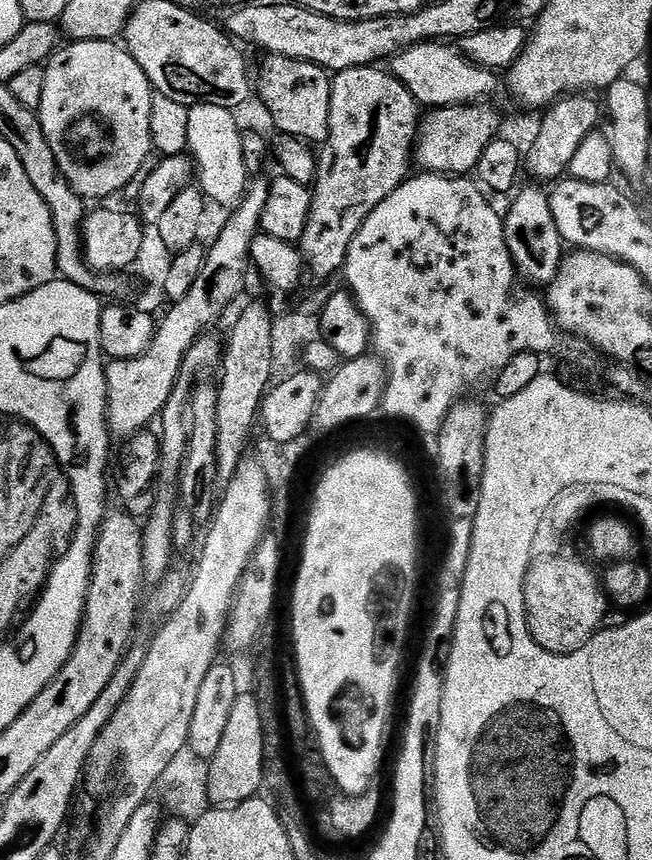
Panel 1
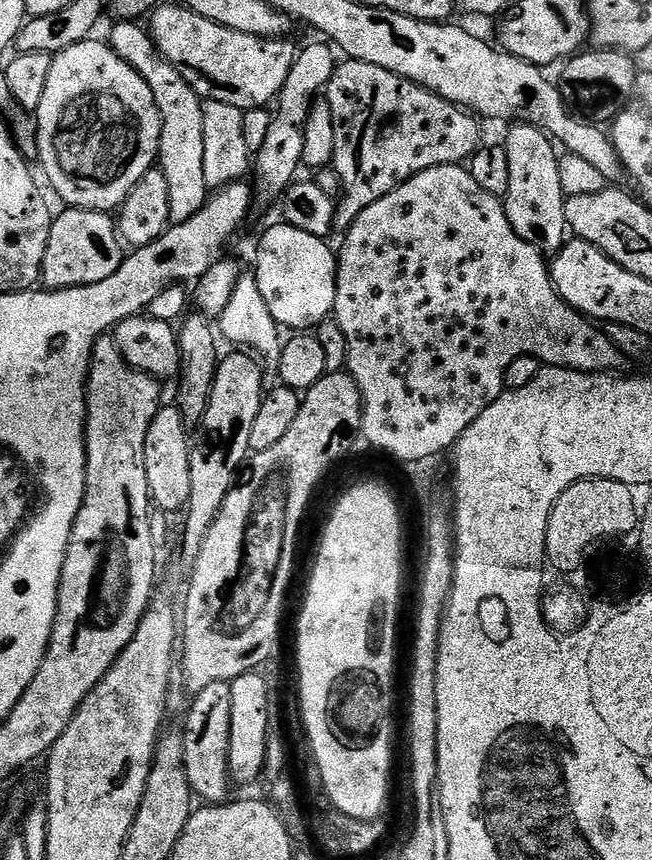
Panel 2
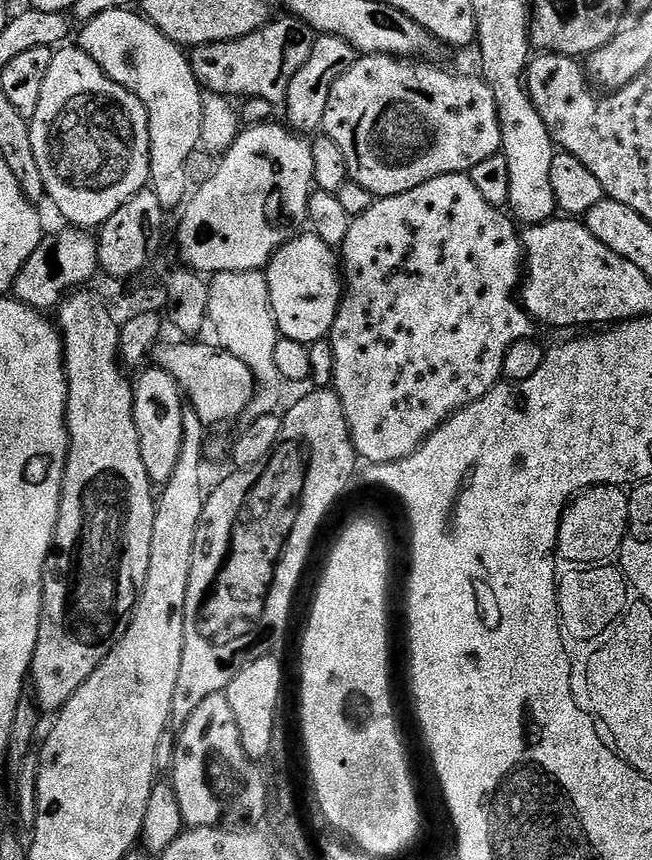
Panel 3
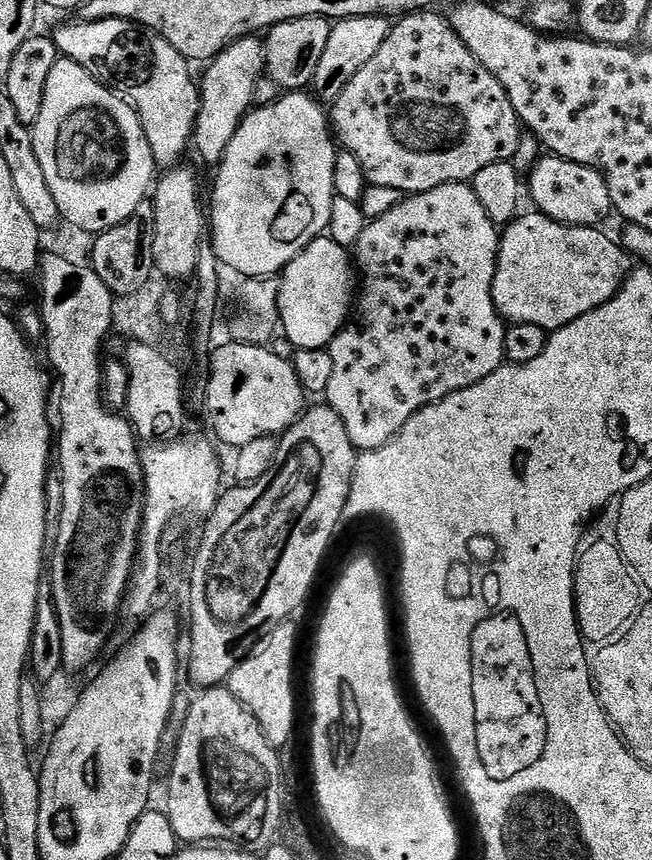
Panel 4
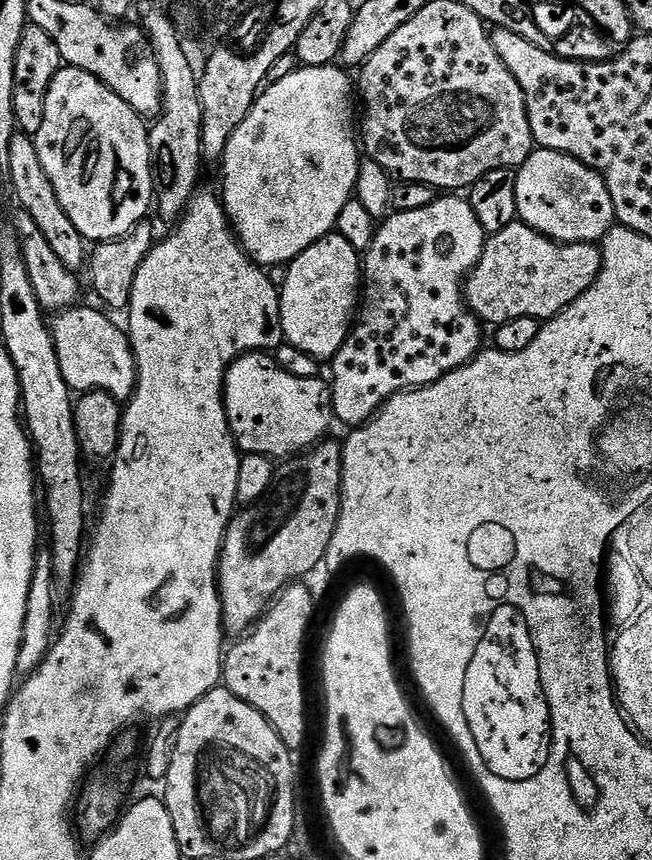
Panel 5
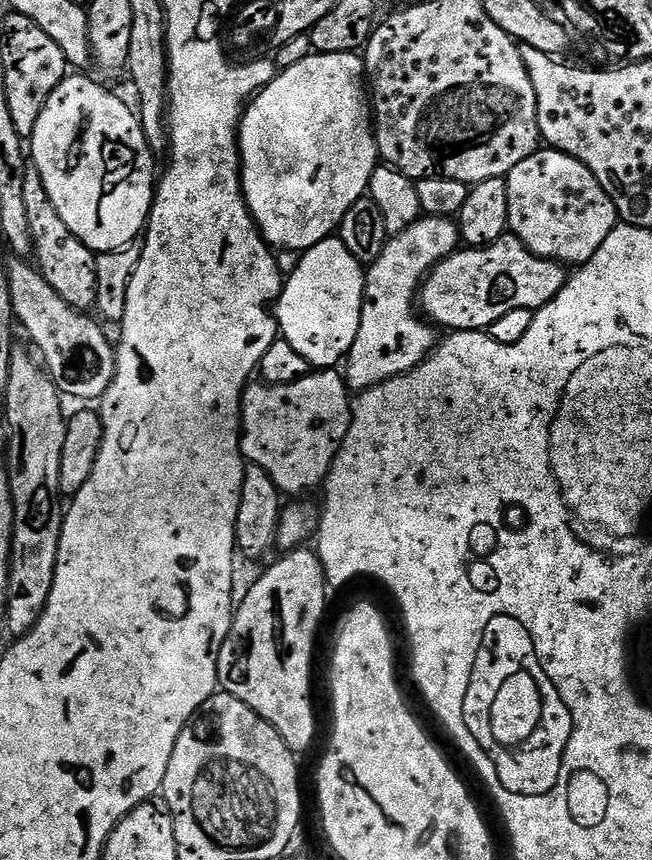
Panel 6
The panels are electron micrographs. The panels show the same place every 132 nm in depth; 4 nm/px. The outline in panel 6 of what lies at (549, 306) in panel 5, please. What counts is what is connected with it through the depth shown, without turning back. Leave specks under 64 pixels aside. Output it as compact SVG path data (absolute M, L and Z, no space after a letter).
M506 234L485 248L465 247L439 260L424 277L418 304L423 315L441 329L479 332L498 322L502 314L510 314L510 310L535 310L546 306L546 302L560 293L568 277L565 265L543 260L516 236Z

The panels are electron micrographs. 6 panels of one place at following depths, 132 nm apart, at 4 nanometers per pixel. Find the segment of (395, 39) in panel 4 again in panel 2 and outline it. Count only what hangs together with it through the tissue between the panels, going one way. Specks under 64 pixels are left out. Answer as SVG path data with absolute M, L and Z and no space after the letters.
M345 59L333 72L332 81L326 89L327 95L326 107L334 122L331 167L339 181L340 191L334 204L336 213L332 218L332 226L340 234L348 231L358 214L366 210L366 206L374 206L378 198L386 198L386 194L393 192L400 184L431 168L447 164L463 165L482 144L481 121L473 113L451 104L449 100L443 100L420 84L412 84L390 70L382 70L382 66Z

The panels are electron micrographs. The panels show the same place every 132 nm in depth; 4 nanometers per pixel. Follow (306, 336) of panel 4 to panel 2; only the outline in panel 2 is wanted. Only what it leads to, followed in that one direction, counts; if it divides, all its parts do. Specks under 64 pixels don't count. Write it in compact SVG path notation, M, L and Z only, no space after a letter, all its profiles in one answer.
M283 222L261 236L253 271L268 310L281 327L294 332L312 330L335 311L338 258L326 243L323 237Z

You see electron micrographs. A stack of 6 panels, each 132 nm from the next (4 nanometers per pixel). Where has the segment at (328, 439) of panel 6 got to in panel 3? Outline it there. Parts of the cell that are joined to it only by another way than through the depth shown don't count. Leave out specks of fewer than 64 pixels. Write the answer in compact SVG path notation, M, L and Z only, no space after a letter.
M200 342L157 343L154 348L155 367L161 368L179 382L181 392L186 394L187 403L206 426L239 421L256 392L256 378L251 367L219 347L211 344L211 348L208 344L196 343Z

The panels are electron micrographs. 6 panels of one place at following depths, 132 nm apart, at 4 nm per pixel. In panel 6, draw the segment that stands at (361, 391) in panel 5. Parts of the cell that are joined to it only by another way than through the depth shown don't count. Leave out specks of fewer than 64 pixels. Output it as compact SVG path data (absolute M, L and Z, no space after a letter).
M424 216L416 220L402 234L391 237L384 245L382 254L374 263L367 265L365 278L364 305L361 310L361 325L354 344L346 357L348 372L346 383L349 389L373 388L395 376L414 370L432 352L438 343L437 329L418 311L418 293L424 277L431 272L439 260L445 260L461 247L460 229L452 220L437 216Z

